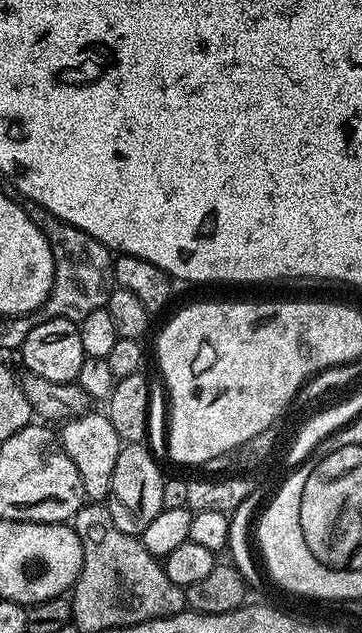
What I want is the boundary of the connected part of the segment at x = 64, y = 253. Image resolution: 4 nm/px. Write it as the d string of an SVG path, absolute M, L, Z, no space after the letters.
M52 217L46 218L43 230L49 239L54 265L59 265L59 283L53 283L55 305L44 305L43 311L50 319L71 319L80 321L87 313L95 313L95 309L105 307L112 290L112 262L114 252L110 251L95 237L83 233L83 229L75 229L70 223Z

